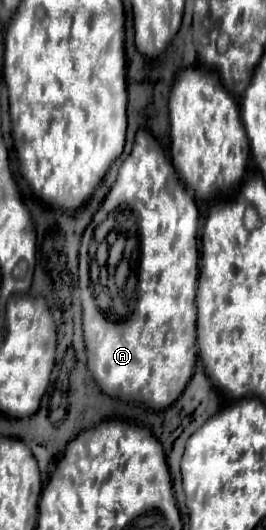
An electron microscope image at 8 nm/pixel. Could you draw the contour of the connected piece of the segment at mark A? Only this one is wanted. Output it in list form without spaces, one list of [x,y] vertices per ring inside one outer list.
[[[140,129],[136,133],[136,141],[134,141],[134,147],[132,147],[132,153],[126,157],[126,161],[120,165],[120,171],[118,171],[118,177],[112,185],[112,189],[108,191],[106,199],[102,201],[102,205],[98,207],[96,211],[96,219],[94,223],[90,225],[90,233],[86,233],[86,237],[82,237],[82,241],[88,241],[92,239],[94,235],[94,229],[104,221],[108,219],[110,213],[114,213],[116,209],[120,207],[126,207],[132,209],[136,213],[136,221],[138,221],[138,243],[140,243],[140,267],[138,267],[138,285],[136,285],[136,311],[132,311],[132,315],[128,315],[128,319],[122,319],[120,323],[116,323],[114,319],[104,319],[104,315],[100,315],[100,311],[96,311],[94,307],[94,299],[92,295],[88,293],[88,287],[86,283],[82,283],[82,321],[84,321],[84,341],[86,341],[86,353],[88,353],[88,369],[90,373],[94,375],[96,383],[102,387],[102,391],[110,397],[120,397],[122,401],[136,401],[136,403],[142,403],[150,409],[166,409],[170,407],[178,395],[184,391],[186,383],[190,381],[192,373],[194,373],[194,365],[196,365],[196,359],[198,359],[198,345],[196,345],[196,279],[198,279],[198,207],[188,191],[188,187],[184,187],[184,183],[180,183],[180,177],[176,175],[176,169],[172,167],[170,159],[166,157],[160,141],[150,133],[150,131],[144,131]]]

